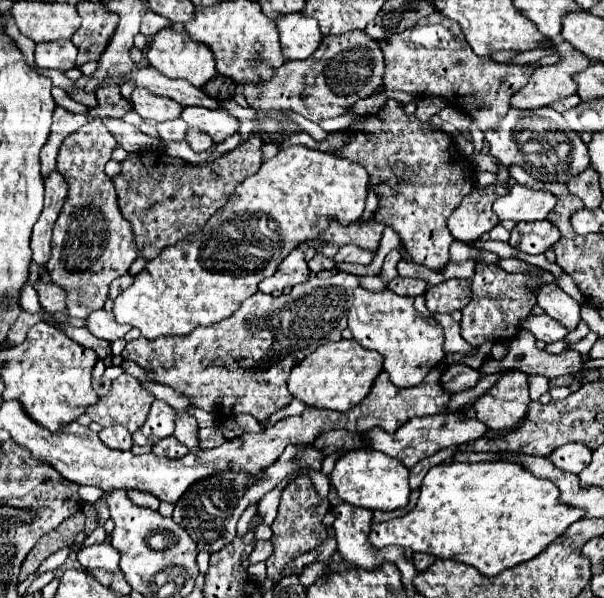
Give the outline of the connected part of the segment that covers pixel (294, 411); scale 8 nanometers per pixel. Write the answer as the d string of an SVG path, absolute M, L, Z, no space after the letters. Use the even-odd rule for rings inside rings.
M293 399L289 405L272 414L269 417L268 421L264 424L261 424L261 426L263 428L273 426L280 419L283 419L287 416L301 414L306 408L307 408L307 405L305 405L304 403L301 403L301 401L297 399Z

